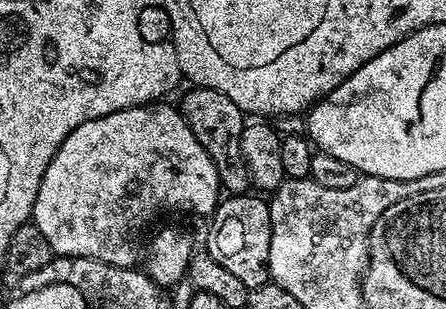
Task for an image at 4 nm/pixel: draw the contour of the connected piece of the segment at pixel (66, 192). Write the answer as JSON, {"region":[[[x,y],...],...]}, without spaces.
{"region":[[[150,102],[140,108],[119,110],[103,118],[83,122],[59,146],[47,166],[33,203],[31,222],[47,238],[58,256],[95,258],[111,266],[131,268],[138,263],[137,235],[149,212],[156,208],[174,208],[177,212],[194,212],[212,217],[223,189],[219,174],[203,146],[191,134],[180,111],[169,102]]]}

